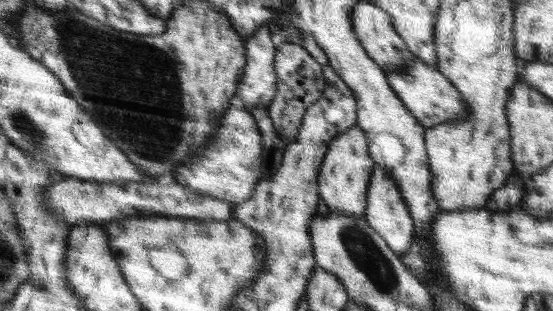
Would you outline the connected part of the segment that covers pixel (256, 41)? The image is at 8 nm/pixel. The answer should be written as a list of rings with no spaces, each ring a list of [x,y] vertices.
[[[268,22],[259,28],[255,35],[245,39],[246,48],[246,65],[243,69],[241,80],[237,82],[236,94],[233,96],[234,100],[240,107],[249,110],[254,106],[259,108],[267,107],[272,101],[276,93],[277,75],[274,69],[274,58],[276,53],[276,46],[271,41],[271,32],[268,28]]]

